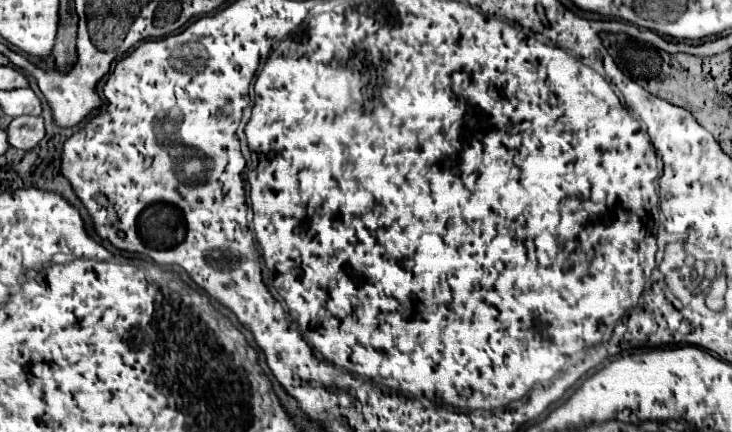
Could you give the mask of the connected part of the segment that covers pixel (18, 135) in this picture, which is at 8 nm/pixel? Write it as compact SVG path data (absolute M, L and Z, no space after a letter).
M20 116L8 126L8 142L20 150L32 150L44 138L44 118Z

